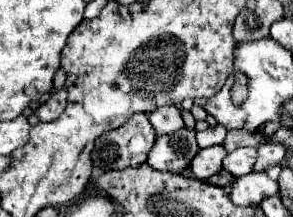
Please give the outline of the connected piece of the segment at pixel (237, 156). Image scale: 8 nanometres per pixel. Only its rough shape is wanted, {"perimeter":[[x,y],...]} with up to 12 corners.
{"perimeter":[[235,149],[223,167],[241,177],[253,171],[257,149]]}

